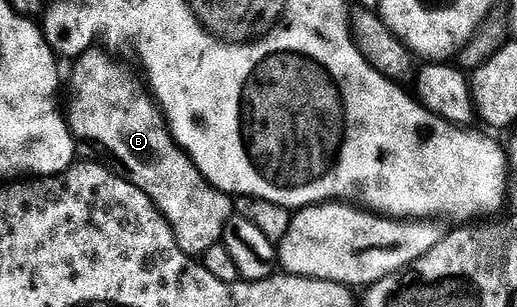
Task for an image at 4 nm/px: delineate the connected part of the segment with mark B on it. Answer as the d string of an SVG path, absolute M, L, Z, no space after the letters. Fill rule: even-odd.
M87 52L75 61L77 64L72 72L72 101L66 104L66 119L72 135L79 140L83 151L85 148L86 151L93 152L96 155L93 157L98 158L104 167L116 172L123 180L129 180L152 199L186 255L203 258L215 244L222 241L223 228L234 215L233 197L227 192L220 192L201 174L196 163L176 143L176 139L168 131L164 113L151 99L146 100L102 53Z

